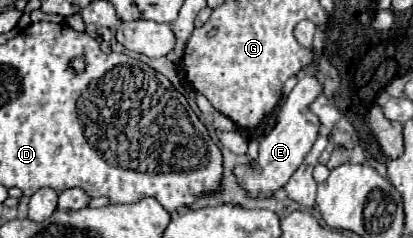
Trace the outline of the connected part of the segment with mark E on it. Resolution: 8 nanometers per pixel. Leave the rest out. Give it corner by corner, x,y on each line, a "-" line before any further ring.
300,71
296,87
286,95
286,99
280,105
276,127
260,141
260,155
252,163
258,165
260,169
236,167
236,177
252,197
268,197
274,195
274,191
282,189
286,181
292,177
292,173
300,167
308,151
312,149
320,131
320,119
310,111
310,103
316,101
318,95
322,95
322,89
324,87
316,77
308,77
304,71

